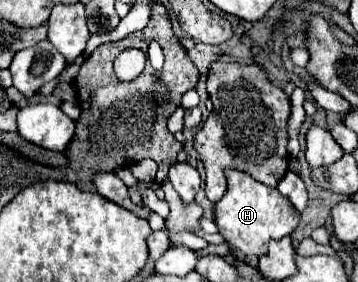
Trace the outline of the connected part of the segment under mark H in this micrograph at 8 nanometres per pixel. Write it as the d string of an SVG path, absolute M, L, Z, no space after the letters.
M226 170L228 190L222 200L216 202L216 226L226 238L232 250L238 250L246 258L262 256L268 252L268 242L292 234L300 222L300 214L276 188L270 188L250 174L238 170Z

